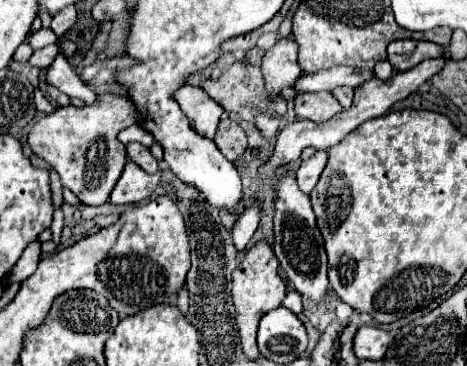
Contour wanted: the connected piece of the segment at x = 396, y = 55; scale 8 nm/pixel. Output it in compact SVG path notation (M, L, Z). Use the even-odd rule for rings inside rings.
M395 40L387 48L389 62L397 72L411 70L419 62L427 58L441 58L445 54L445 48L435 42L425 40Z

